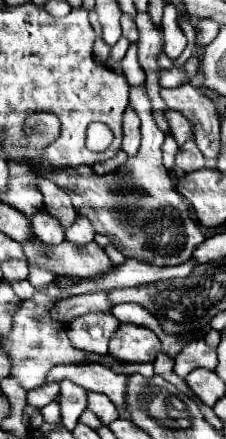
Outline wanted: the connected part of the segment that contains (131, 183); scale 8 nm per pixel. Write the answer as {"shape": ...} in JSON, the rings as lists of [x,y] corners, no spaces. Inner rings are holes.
{"shape":[[[146,84],[130,88],[130,106],[136,110],[136,114],[142,120],[142,146],[138,154],[129,157],[120,166],[120,172],[116,172],[116,176],[112,174],[96,176],[92,168],[88,170],[77,167],[68,168],[56,174],[56,184],[62,186],[70,194],[78,214],[86,216],[91,221],[95,232],[110,236],[112,244],[122,254],[126,252],[124,248],[128,248],[126,258],[140,256],[142,262],[154,264],[154,266],[182,264],[192,256],[196,246],[204,242],[204,236],[190,214],[188,202],[184,200],[184,196],[180,196],[174,182],[170,180],[170,173],[162,163],[160,148],[166,134],[156,126],[156,120],[152,118],[152,104],[150,104],[150,98],[146,96]],[[136,230],[140,236],[144,234],[144,238],[136,238]]]}

